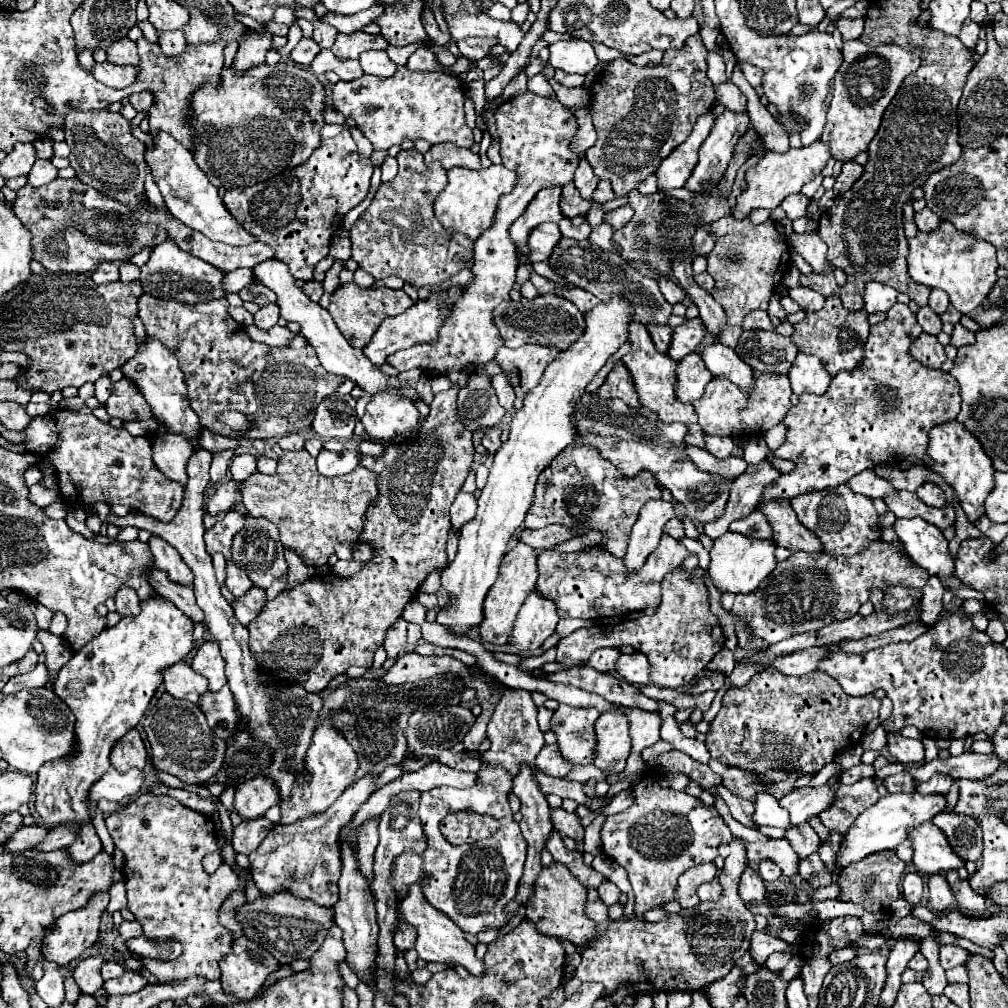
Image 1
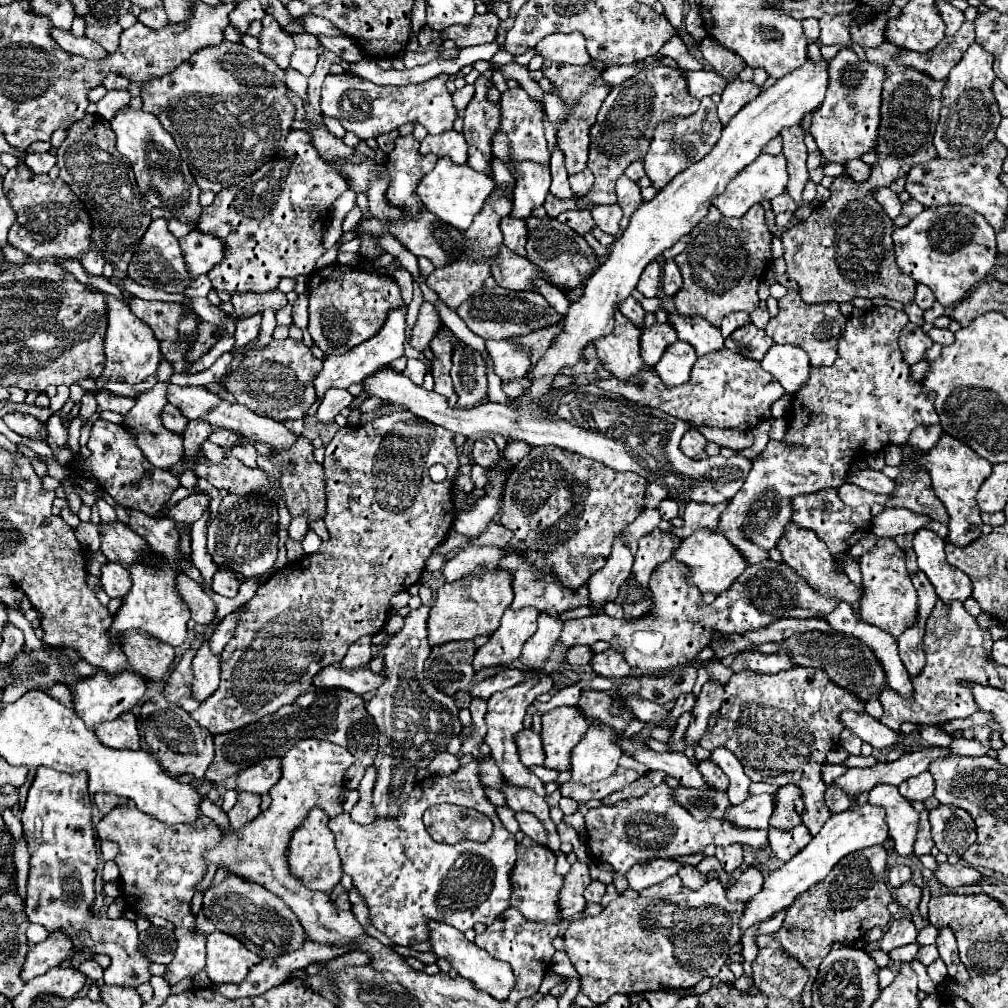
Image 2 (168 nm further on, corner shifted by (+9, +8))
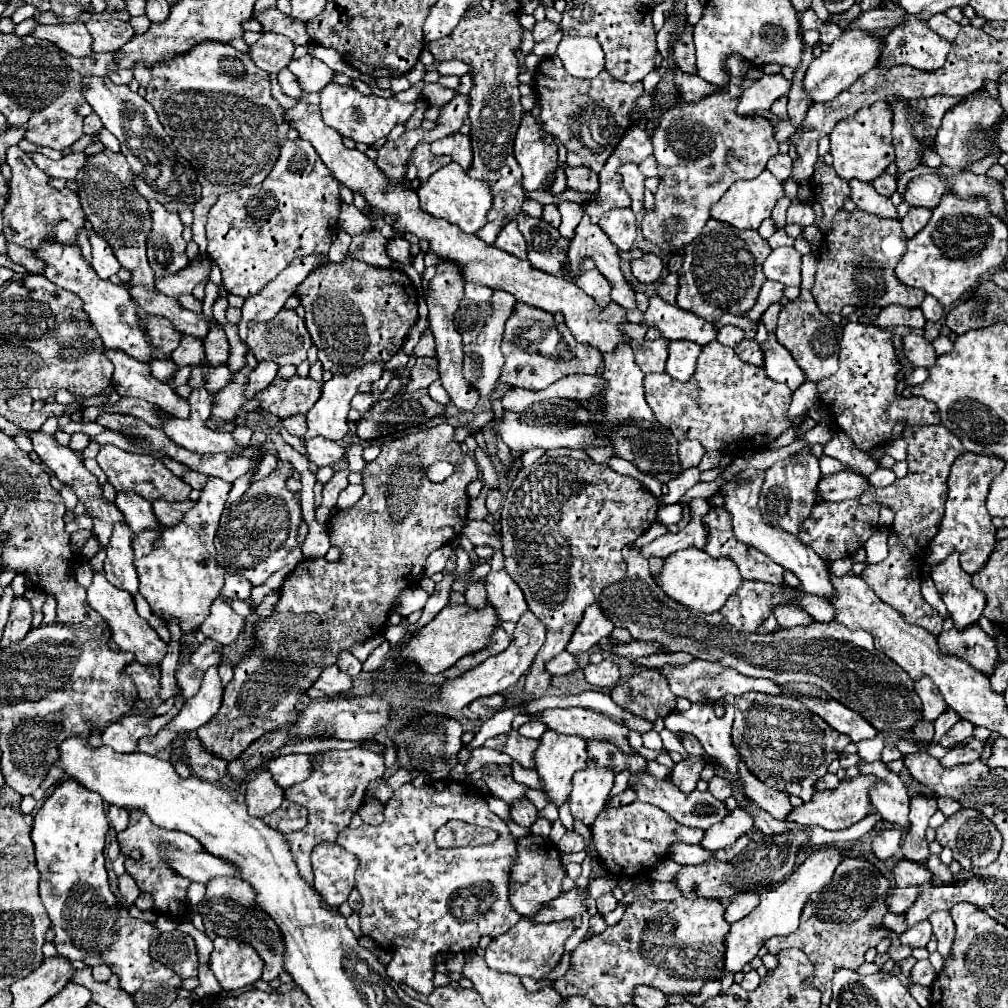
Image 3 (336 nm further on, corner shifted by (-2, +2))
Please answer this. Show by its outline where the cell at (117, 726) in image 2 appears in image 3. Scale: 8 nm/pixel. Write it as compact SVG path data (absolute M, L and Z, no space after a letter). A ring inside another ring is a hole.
M176 701L174 707L165 715L159 717L144 717L144 715L124 715L120 721L110 723L104 733L104 745L110 745L118 753L138 751L140 737L156 735L166 723L169 723L180 711L183 701Z

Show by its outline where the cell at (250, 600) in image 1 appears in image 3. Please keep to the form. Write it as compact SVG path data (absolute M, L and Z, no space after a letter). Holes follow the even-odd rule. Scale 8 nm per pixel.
M226 575L226 583L222 589L224 597L246 601L250 597L250 591L252 591L252 585L248 579L244 579L242 575Z

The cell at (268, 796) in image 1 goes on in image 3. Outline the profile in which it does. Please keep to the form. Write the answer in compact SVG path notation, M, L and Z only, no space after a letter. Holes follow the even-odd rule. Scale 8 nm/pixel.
M310 755L276 757L276 759L266 763L266 771L272 773L274 781L282 789L288 789L290 785L300 783L308 777L308 773L310 773Z

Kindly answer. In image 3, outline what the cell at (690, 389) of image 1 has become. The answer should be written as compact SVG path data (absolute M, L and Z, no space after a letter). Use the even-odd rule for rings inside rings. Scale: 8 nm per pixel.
M670 341L668 345L666 373L676 381L688 381L696 371L696 357L700 355L700 345L692 341Z

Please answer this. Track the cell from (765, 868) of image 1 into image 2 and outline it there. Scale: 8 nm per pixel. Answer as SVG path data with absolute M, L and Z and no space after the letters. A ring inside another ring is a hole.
M751 867L743 871L737 877L737 881L731 883L731 887L727 889L727 899L737 901L737 903L747 903L753 895L757 895L757 891L761 891L761 883L763 883L761 871Z

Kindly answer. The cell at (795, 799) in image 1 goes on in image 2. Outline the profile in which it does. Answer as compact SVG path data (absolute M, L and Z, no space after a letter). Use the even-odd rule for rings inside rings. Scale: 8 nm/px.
M753 795L741 805L731 805L723 819L739 829L767 829L773 813L773 795Z

